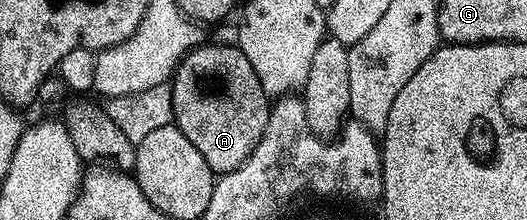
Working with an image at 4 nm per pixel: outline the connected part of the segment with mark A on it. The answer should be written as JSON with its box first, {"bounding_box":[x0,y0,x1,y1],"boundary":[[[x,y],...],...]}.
{"bounding_box":[169,46,272,176],"boundary":[[[196,46],[179,61],[169,85],[174,125],[205,156],[205,164],[209,164],[211,171],[218,176],[241,168],[253,148],[257,148],[265,124],[269,124],[272,103],[265,88],[261,88],[257,72],[253,72],[253,64],[245,60],[239,47]]]}

